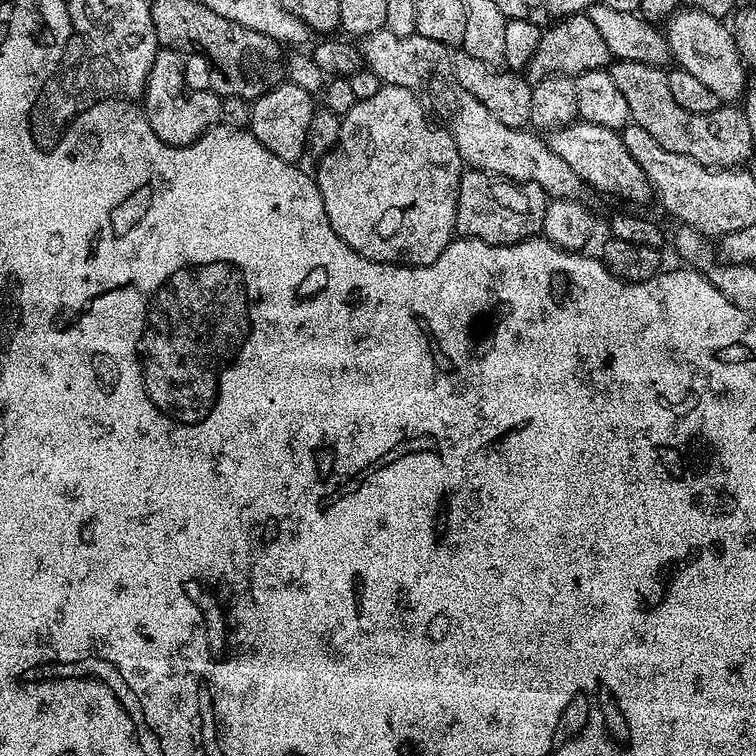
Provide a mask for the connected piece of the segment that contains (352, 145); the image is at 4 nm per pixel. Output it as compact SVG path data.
M384 84L378 90L378 94L374 94L374 98L356 101L355 106L350 108L340 121L338 142L320 159L320 163L314 169L314 187L322 194L322 202L326 206L326 218L330 218L330 226L334 226L338 238L342 238L342 242L346 242L346 246L350 246L359 256L367 260L405 266L433 264L442 254L442 250L446 250L446 246L457 235L456 203L458 202L458 186L462 171L458 146L447 128L437 126L435 123L432 125L428 121L429 113L426 108L426 113L424 113L424 108L420 105L420 98L417 93L406 90L402 86Z

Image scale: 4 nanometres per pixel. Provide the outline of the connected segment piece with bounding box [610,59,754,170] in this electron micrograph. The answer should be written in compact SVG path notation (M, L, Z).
M617 59L611 65L610 74L614 78L614 86L618 86L622 98L626 98L631 123L642 126L642 130L646 130L646 134L650 134L650 138L654 138L654 142L658 146L662 146L662 150L670 150L674 154L694 158L694 162L717 170L721 168L735 169L737 166L743 165L740 163L754 151L749 123L739 107L721 106L710 114L690 114L690 110L682 110L682 106L678 106L678 102L674 102L674 97L670 95L668 72L663 67Z

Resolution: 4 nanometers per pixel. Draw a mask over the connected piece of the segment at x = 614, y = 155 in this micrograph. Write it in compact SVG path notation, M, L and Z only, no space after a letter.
M584 121L557 129L547 137L548 147L563 158L573 172L579 176L587 187L600 192L610 192L620 198L640 204L653 197L654 189L645 176L638 162L634 161L630 150L627 150L623 135L615 129L594 126Z

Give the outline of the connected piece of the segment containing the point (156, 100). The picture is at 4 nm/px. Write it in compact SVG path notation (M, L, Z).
M172 48L157 51L142 97L142 114L156 139L170 148L195 145L196 139L219 121L220 101L212 89L207 58L199 52L175 52Z

